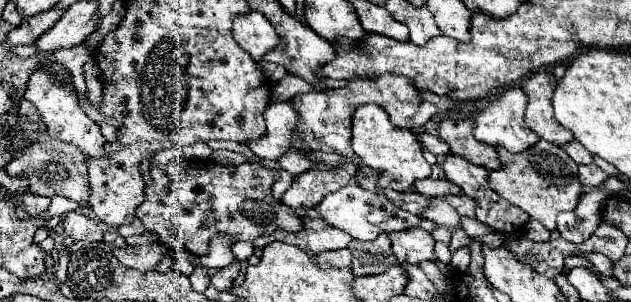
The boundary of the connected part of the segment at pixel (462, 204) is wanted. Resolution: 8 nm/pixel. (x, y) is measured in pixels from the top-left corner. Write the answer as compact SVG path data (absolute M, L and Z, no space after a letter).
M460 194L460 196L454 196L454 198L442 198L442 200L450 202L450 204L452 204L452 206L458 210L458 214L460 214L460 216L476 218L476 214L474 214L474 200L472 200L470 196Z

